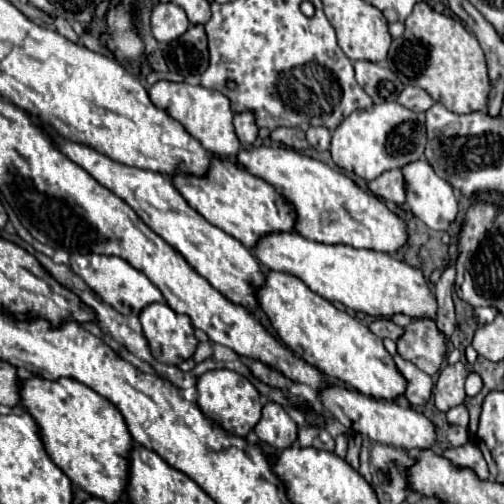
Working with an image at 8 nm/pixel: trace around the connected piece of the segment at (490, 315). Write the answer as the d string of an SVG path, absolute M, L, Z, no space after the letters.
M477 307L473 309L473 317L479 325L485 325L485 323L491 323L495 319L497 311L493 311L493 307Z

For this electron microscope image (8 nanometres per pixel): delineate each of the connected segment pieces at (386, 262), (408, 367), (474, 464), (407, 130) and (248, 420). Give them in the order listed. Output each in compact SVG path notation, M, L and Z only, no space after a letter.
M293 231L263 235L253 247L253 253L257 255L263 267L295 275L313 293L321 295L327 301L339 301L347 309L363 311L371 317L393 317L397 313L405 313L413 319L417 317L435 319L437 311L435 295L431 293L423 273L415 267L409 267L403 261L393 259L387 253L355 249L339 243L337 245L315 243Z
M395 355L395 365L397 369L403 373L403 377L407 379L407 391L405 397L409 399L411 405L425 405L431 397L431 389L433 389L433 379L417 369L411 361L405 361L401 355Z
M467 443L461 447L451 447L447 451L441 451L451 463L459 465L459 467L471 467L479 479L489 479L489 471L487 471L487 463L481 455L481 449L475 443Z
M379 103L369 109L353 111L343 123L335 129L331 137L331 157L333 163L351 171L361 179L375 179L383 171L403 167L405 163L425 159L425 117L419 113L401 107L399 103Z
M215 369L207 371L197 379L197 391L199 399L197 405L199 409L217 425L221 425L225 431L245 437L261 419L261 401L259 401L259 391L251 385L247 377L239 377L239 373L229 371L229 369Z

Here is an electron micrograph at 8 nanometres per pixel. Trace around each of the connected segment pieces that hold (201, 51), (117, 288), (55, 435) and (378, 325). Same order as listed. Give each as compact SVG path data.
M191 25L181 39L163 49L163 55L171 73L179 73L183 77L201 75L209 65L207 35L203 25Z
M71 253L69 255L69 267L73 273L77 273L107 305L111 305L117 313L121 315L137 315L143 307L155 301L163 301L161 291L135 267L131 267L125 259L115 257L115 255L81 255L81 253Z
M19 379L19 405L35 419L39 437L53 463L71 479L73 485L85 489L99 499L121 499L125 495L125 455L133 447L133 439L123 415L113 403L75 379Z
M377 319L377 321L373 321L371 325L369 325L369 329L377 335L377 337L389 337L389 339L397 339L401 333L403 333L403 329L399 327L399 325L395 325L391 319Z

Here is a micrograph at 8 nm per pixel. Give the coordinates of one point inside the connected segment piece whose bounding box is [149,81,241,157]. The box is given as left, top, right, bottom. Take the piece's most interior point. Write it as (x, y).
(205, 114)

